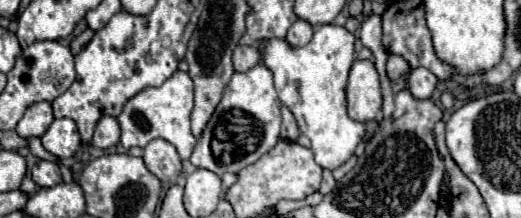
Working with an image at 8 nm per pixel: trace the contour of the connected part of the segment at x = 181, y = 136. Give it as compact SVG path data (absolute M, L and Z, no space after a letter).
M176 71L172 77L168 77L160 87L146 87L140 93L136 93L128 103L124 105L122 113L118 115L120 123L120 143L124 149L130 149L134 145L144 147L148 141L160 137L166 139L180 151L182 159L188 159L196 137L190 133L190 113L192 113L192 79L184 71Z

